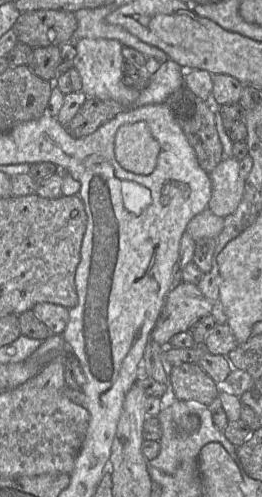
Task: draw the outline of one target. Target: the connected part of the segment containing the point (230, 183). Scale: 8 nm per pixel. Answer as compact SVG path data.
M233 157L222 159L208 174L212 183L212 195L207 208L225 218L237 209L243 197L246 179L240 175L239 161Z

